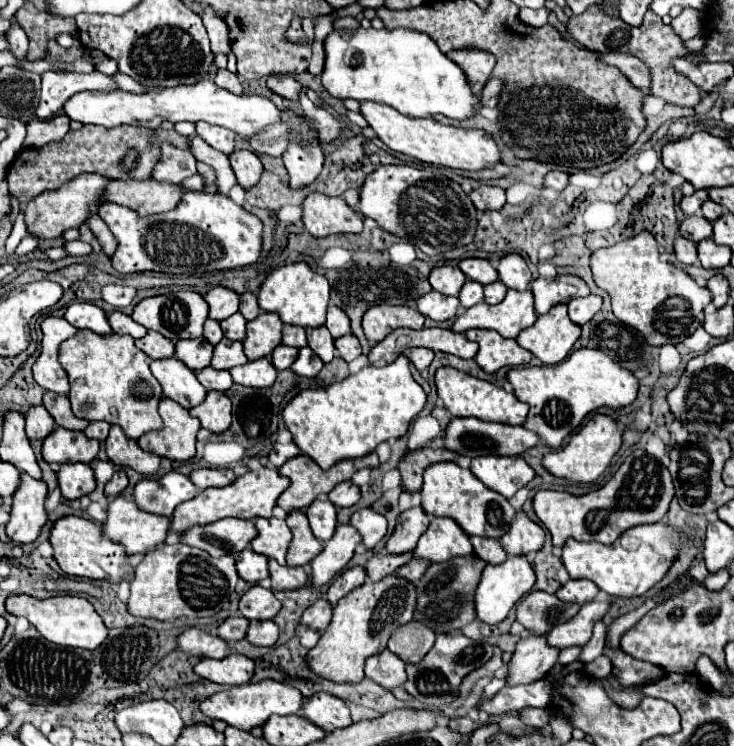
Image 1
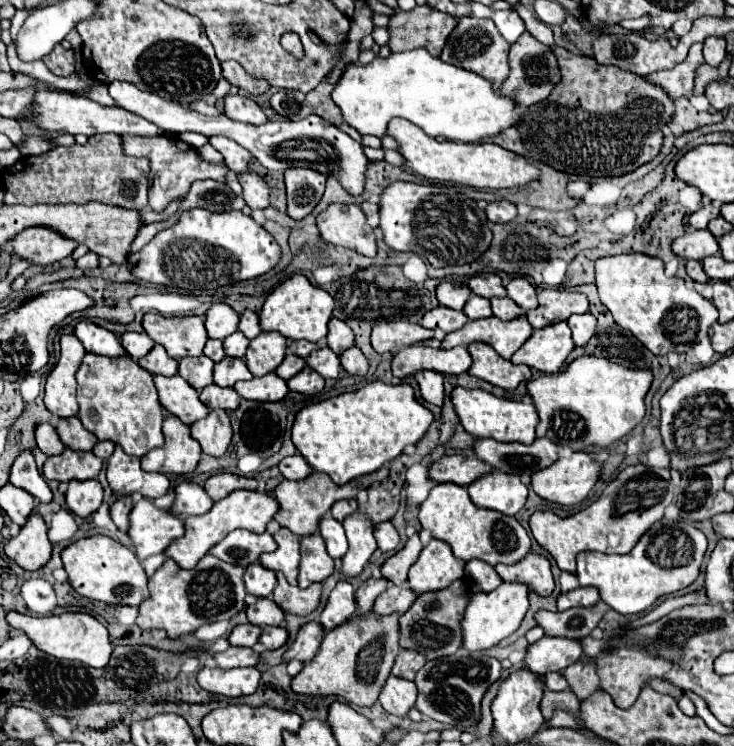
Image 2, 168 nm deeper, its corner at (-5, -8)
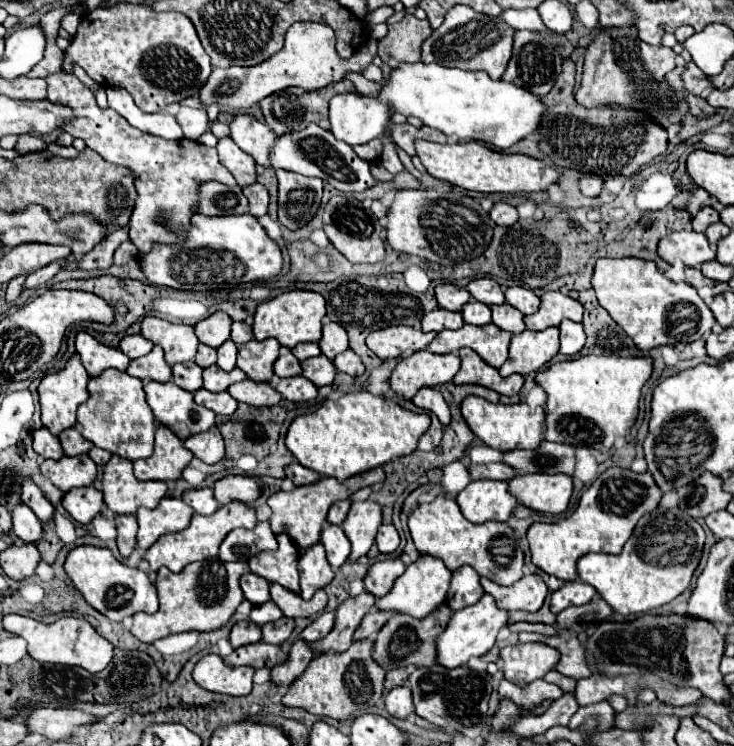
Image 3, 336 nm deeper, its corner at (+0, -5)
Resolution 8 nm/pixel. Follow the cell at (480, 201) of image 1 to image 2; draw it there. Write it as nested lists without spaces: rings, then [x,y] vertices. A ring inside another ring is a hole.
[[[490,202],[486,206],[486,216],[490,222],[510,222],[516,218],[516,206],[512,202]]]

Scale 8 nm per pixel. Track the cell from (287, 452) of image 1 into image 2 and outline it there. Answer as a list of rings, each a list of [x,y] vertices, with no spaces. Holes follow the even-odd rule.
[[[300,454],[284,458],[284,460],[278,464],[278,468],[280,468],[280,474],[282,474],[286,480],[302,480],[302,478],[306,478],[306,476],[312,474],[310,464],[308,464]]]

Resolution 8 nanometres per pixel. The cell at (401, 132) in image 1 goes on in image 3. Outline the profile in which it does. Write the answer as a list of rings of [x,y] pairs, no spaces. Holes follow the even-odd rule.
[[[425,139],[415,141],[415,151],[423,167],[435,179],[447,181],[467,191],[481,191],[481,193],[531,193],[531,191],[545,191],[551,183],[559,179],[557,169],[549,167],[547,163],[527,157],[527,155],[507,155],[493,151],[491,147],[469,141],[469,143],[433,143]]]

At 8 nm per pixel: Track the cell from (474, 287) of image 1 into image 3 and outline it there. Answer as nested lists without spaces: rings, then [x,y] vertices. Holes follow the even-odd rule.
[[[475,299],[465,303],[461,315],[463,315],[465,323],[469,323],[469,325],[487,325],[487,323],[491,323],[491,309],[489,309],[489,305],[485,305],[481,301],[475,301]]]

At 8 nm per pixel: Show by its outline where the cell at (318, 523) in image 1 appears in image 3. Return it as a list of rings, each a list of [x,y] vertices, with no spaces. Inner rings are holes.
[[[325,521],[325,527],[321,531],[321,543],[325,545],[327,559],[329,559],[331,567],[341,567],[347,561],[349,551],[351,551],[351,543],[339,525]]]

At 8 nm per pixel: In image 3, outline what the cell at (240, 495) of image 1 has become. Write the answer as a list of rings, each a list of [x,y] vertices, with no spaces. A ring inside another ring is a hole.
[[[233,501],[233,503],[227,503],[221,507],[221,511],[215,511],[213,515],[209,517],[203,517],[203,515],[193,515],[191,523],[187,529],[183,529],[181,533],[169,533],[169,535],[163,535],[161,539],[157,539],[157,543],[153,543],[145,553],[143,557],[149,561],[151,569],[157,571],[161,565],[167,567],[169,571],[173,573],[179,573],[185,565],[193,563],[193,561],[201,561],[201,559],[209,559],[209,557],[215,557],[217,555],[217,549],[221,545],[221,539],[225,539],[225,535],[237,527],[247,527],[247,529],[253,529],[257,525],[257,515],[255,515],[255,509],[245,505],[243,501]]]

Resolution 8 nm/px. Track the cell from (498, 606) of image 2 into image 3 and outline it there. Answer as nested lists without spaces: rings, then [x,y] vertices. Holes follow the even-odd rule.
[[[487,593],[479,599],[479,603],[455,611],[451,615],[447,629],[441,633],[441,637],[437,637],[437,647],[439,647],[437,663],[445,667],[459,667],[459,665],[465,665],[471,657],[485,655],[495,645],[497,633],[501,627],[507,625],[507,619],[509,619],[509,611],[501,609],[495,603],[495,599]]]

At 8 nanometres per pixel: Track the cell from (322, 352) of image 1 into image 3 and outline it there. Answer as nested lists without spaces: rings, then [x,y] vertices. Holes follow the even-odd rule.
[[[317,355],[317,357],[309,357],[301,363],[303,367],[303,375],[313,381],[317,387],[323,387],[323,385],[331,385],[333,379],[335,379],[335,365],[331,363],[331,359],[327,359],[325,355]]]

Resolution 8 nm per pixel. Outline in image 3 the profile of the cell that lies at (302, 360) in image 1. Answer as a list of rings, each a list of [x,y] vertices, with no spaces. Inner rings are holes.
[[[299,375],[299,377],[289,377],[289,379],[281,379],[279,385],[277,385],[277,391],[279,391],[285,399],[289,399],[289,401],[293,401],[293,403],[311,401],[311,399],[317,397],[317,387],[315,387],[309,379],[305,379],[303,375]]]

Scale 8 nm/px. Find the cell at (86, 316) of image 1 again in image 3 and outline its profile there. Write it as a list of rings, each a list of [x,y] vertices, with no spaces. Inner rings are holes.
[[[77,331],[75,349],[81,355],[81,363],[91,377],[99,375],[103,369],[109,369],[109,367],[125,371],[129,365],[129,357],[125,357],[121,349],[99,343],[87,331]]]

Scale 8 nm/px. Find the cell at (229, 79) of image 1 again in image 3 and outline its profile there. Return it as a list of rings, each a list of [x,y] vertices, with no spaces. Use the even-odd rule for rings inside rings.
[[[239,113],[229,123],[229,129],[231,129],[229,137],[241,149],[245,149],[247,153],[251,153],[259,165],[269,167],[267,155],[269,155],[269,147],[273,145],[275,133],[271,133],[271,129],[263,121],[255,119],[253,115]]]

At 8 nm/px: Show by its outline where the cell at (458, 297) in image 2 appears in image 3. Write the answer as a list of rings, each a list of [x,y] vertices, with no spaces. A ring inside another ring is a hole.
[[[439,283],[435,287],[435,297],[437,297],[439,307],[449,309],[449,311],[461,311],[461,307],[471,299],[465,287],[457,287],[453,283]]]

